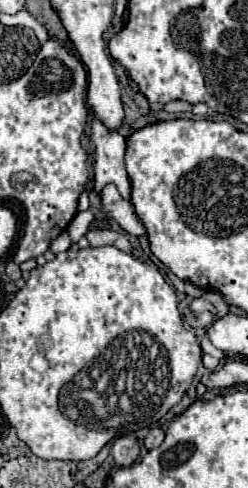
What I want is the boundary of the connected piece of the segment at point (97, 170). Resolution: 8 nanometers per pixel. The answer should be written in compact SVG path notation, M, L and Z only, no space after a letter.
M98 119L92 121L92 141L96 145L94 151L94 183L96 191L110 181L124 181L125 193L131 191L131 181L124 169L124 151L126 139L118 133L110 133Z

